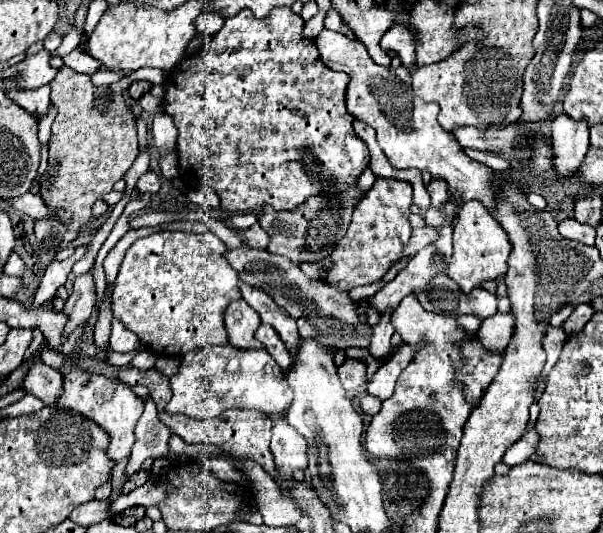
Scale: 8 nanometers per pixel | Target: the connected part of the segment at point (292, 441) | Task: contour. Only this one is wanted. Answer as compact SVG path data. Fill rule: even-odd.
M283 417L273 423L271 453L277 473L287 479L291 479L295 471L307 469L307 441Z

